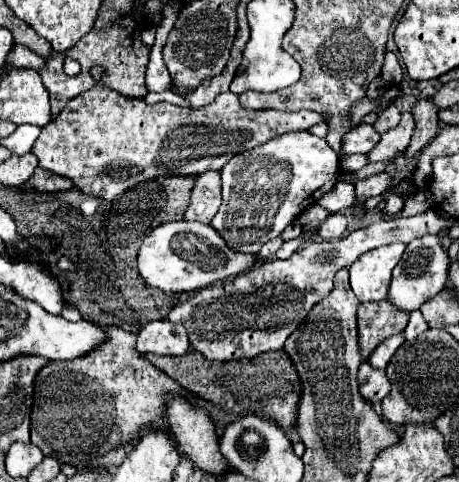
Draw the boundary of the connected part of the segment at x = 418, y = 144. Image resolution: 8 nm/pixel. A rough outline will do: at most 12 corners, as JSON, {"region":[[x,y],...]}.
{"region":[[427,98],[413,106],[411,142],[405,150],[413,160],[437,134],[439,108]]}

